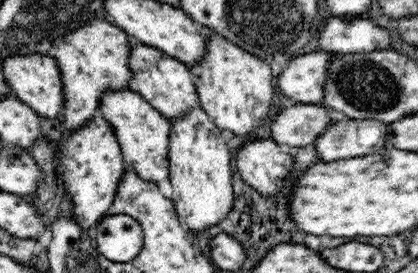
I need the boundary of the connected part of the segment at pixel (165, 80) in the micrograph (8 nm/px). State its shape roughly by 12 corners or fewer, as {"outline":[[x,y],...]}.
{"outline":[[131,38],[130,89],[173,122],[200,106],[187,66]]}

